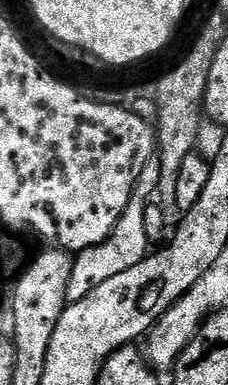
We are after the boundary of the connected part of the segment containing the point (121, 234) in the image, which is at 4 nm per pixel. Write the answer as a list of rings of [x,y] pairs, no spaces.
[[[153,156],[146,164],[146,168],[142,168],[142,176],[138,176],[136,187],[130,196],[130,204],[126,204],[126,212],[122,212],[114,232],[102,244],[94,244],[75,255],[68,285],[69,302],[77,302],[82,300],[82,296],[90,296],[90,292],[94,292],[98,284],[106,284],[106,280],[128,271],[129,268],[134,268],[134,264],[148,257],[150,243],[146,236],[146,208],[159,188],[160,160],[159,157]]]

